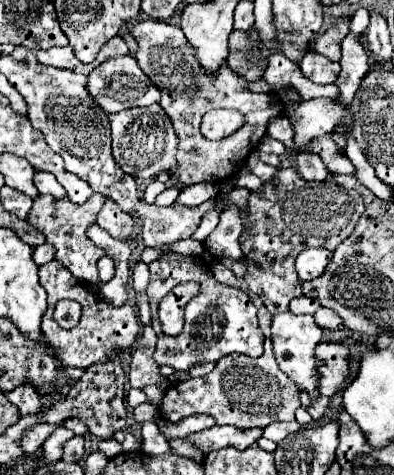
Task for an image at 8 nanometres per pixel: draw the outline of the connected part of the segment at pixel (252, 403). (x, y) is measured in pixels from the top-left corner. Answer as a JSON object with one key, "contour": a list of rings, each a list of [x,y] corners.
{"contour":[[[213,262],[211,270],[215,274],[215,280],[247,292],[253,304],[259,308],[259,326],[265,330],[265,354],[261,358],[247,358],[241,354],[225,356],[215,364],[213,372],[209,372],[207,376],[191,378],[171,386],[169,390],[165,390],[165,396],[161,400],[163,418],[167,422],[179,422],[191,414],[213,414],[217,424],[231,424],[235,428],[265,428],[275,420],[283,422],[295,420],[295,410],[301,406],[299,390],[279,370],[277,360],[273,356],[273,346],[269,336],[269,324],[271,324],[269,310],[263,306],[257,294],[251,294],[247,282],[243,278],[237,278],[227,266]]]}

